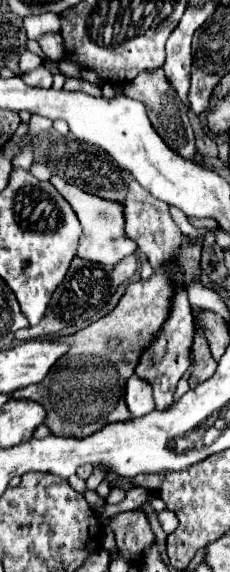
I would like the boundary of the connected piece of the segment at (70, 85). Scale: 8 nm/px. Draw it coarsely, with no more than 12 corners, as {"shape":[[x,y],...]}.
{"shape":[[74,78],[65,81],[64,89],[81,91],[91,95],[89,82],[81,82]]}

